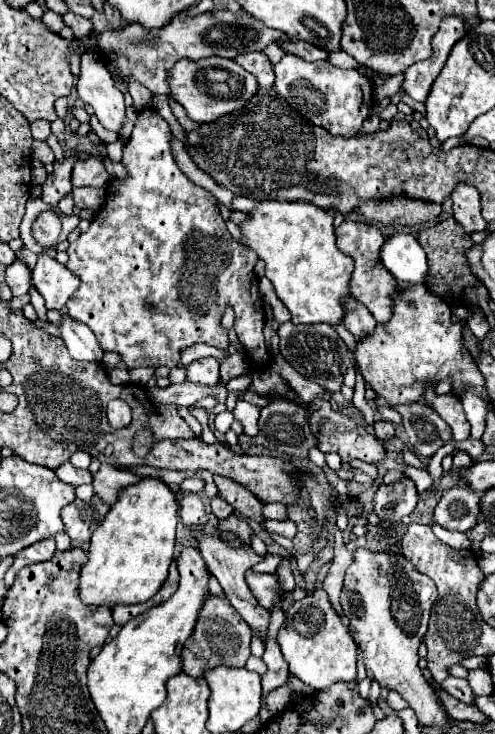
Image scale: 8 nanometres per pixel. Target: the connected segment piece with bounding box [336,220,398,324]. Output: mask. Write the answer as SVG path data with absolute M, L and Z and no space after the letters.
M346 220L340 228L336 228L336 238L338 238L338 248L344 254L354 258L354 272L352 272L352 278L350 278L352 296L358 302L362 302L380 324L386 324L392 318L394 298L398 294L398 282L386 270L386 266L382 264L382 258L380 258L380 248L386 242L382 230L378 226L368 226L368 224L362 224L362 222Z

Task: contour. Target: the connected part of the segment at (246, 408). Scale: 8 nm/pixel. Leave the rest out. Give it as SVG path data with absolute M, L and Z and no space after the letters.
M240 400L234 408L234 418L244 426L244 434L248 436L254 436L258 430L258 414L260 414L260 406L256 404L250 404L250 402L244 402Z

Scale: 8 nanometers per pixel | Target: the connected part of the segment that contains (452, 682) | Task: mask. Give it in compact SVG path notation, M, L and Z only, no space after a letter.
M450 676L450 678L446 678L440 686L442 686L450 696L458 698L460 702L464 702L464 704L476 704L476 694L472 692L472 688L470 688L468 680Z

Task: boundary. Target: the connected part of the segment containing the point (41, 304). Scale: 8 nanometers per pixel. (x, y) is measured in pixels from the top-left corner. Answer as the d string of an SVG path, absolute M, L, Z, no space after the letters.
M34 285L31 286L29 294L30 294L30 302L33 305L37 313L37 316L41 320L47 321L47 316L46 316L47 308L45 306L45 301Z

